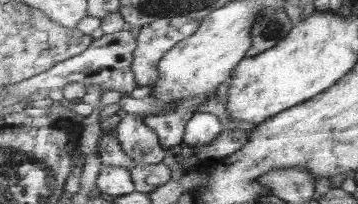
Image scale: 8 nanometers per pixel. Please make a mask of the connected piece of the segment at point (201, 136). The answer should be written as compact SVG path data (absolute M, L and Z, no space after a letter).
M197 112L189 121L183 137L192 150L201 149L215 141L215 138L226 126L220 122L216 114L210 112Z

